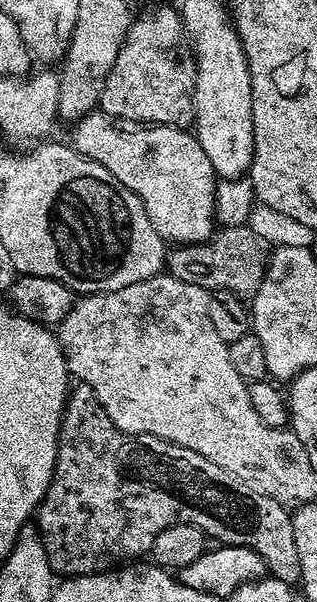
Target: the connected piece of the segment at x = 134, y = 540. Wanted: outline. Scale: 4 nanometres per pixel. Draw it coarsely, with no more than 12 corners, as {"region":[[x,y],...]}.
{"region":[[71,388],[36,532],[59,578],[173,525],[301,582],[292,513]]}

